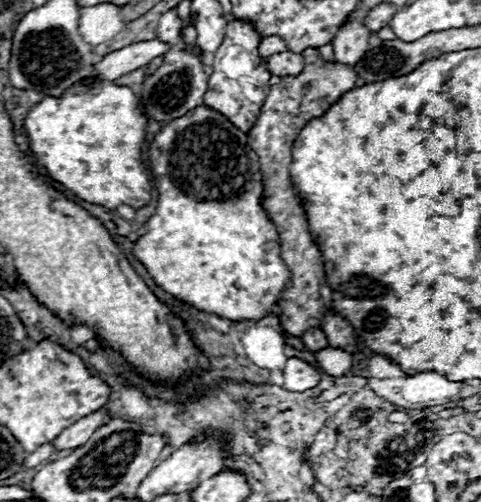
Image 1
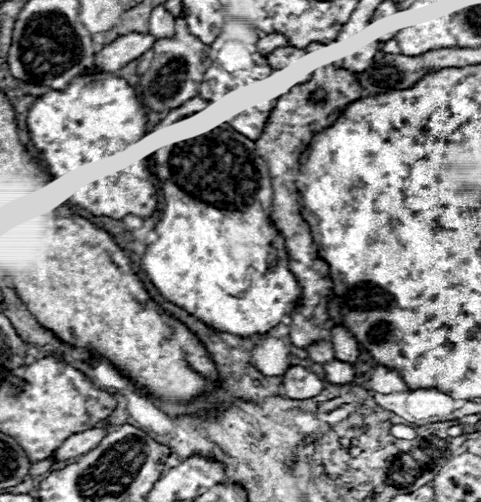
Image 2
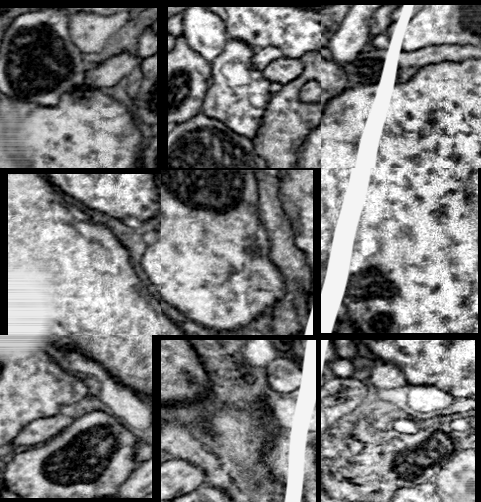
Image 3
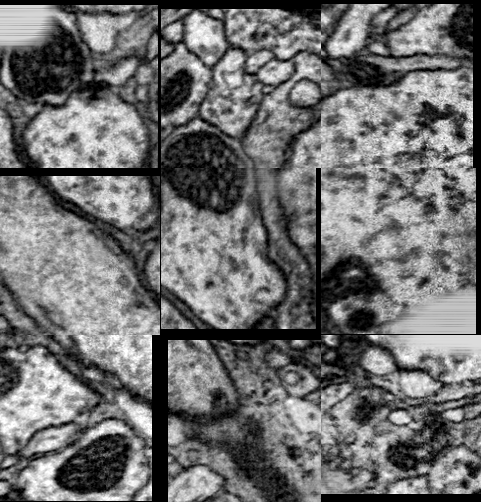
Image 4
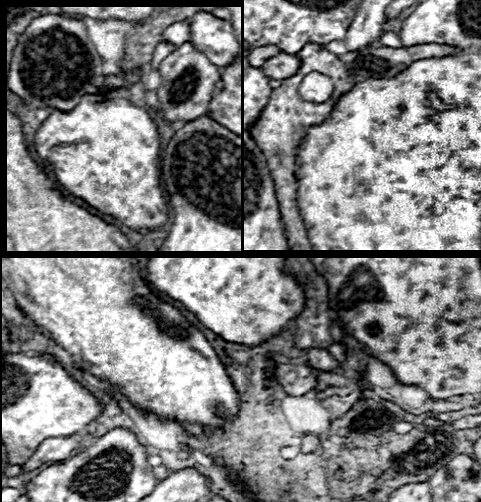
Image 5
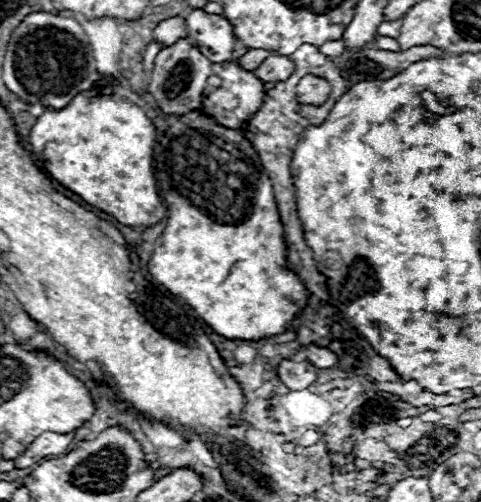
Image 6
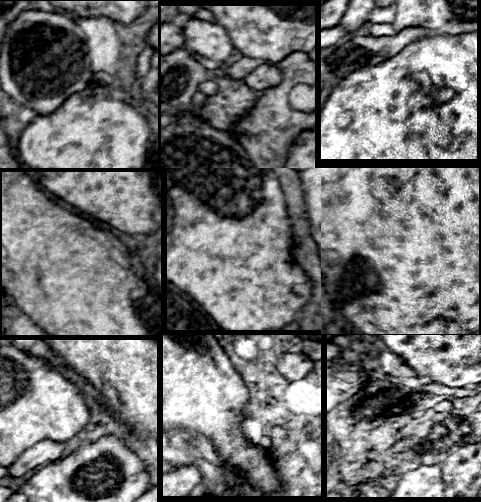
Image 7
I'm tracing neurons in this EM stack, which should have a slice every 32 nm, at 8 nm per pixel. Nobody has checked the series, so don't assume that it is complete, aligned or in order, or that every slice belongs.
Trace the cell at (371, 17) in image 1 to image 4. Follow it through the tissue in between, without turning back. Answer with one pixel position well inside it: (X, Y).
(379, 24)

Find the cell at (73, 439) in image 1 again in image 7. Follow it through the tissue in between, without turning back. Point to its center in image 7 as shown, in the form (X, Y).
(42, 452)

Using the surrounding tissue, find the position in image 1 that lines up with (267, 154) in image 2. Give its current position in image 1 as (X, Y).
(259, 146)

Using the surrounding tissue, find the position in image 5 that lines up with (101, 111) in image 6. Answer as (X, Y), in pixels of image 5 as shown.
(108, 117)

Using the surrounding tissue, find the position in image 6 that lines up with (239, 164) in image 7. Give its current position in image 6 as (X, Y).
(246, 162)

